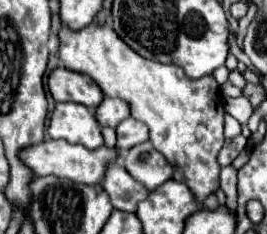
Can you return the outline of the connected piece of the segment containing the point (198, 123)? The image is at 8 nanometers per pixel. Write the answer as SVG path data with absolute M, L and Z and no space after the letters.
M91 22L81 30L61 26L59 58L65 68L91 76L105 96L129 102L131 116L149 126L153 146L175 168L173 178L185 182L201 202L219 186L217 155L224 145L225 100L217 82L209 78L185 78L181 66L141 58L107 22Z

